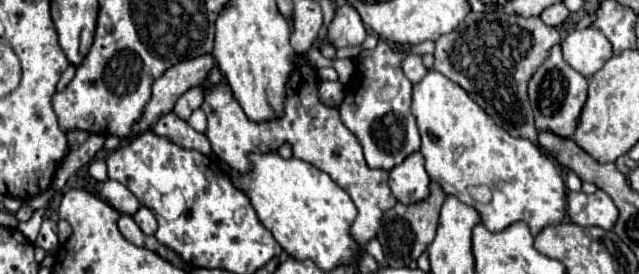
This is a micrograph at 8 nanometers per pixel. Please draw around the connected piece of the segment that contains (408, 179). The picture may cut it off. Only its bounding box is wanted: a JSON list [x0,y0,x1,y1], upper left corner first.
[389,151,429,205]

